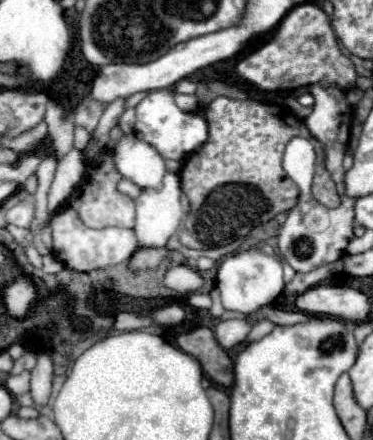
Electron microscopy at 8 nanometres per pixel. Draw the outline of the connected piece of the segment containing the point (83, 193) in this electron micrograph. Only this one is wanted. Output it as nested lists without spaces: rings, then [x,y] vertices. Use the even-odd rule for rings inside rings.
[[[119,128],[111,130],[111,142],[109,146],[105,146],[101,150],[101,154],[97,156],[97,160],[93,164],[87,166],[87,176],[85,182],[73,192],[69,204],[77,210],[77,214],[81,216],[81,220],[87,226],[95,226],[95,228],[103,228],[103,226],[133,226],[135,222],[135,202],[123,194],[119,194],[115,190],[117,182],[121,180],[119,172],[113,166],[113,144],[115,140],[121,136],[123,132]]]

